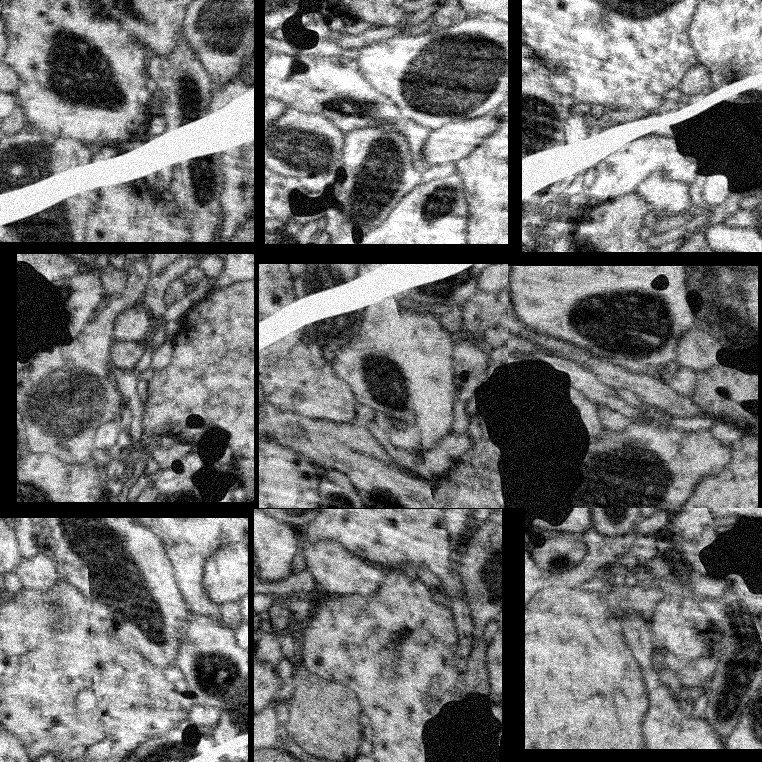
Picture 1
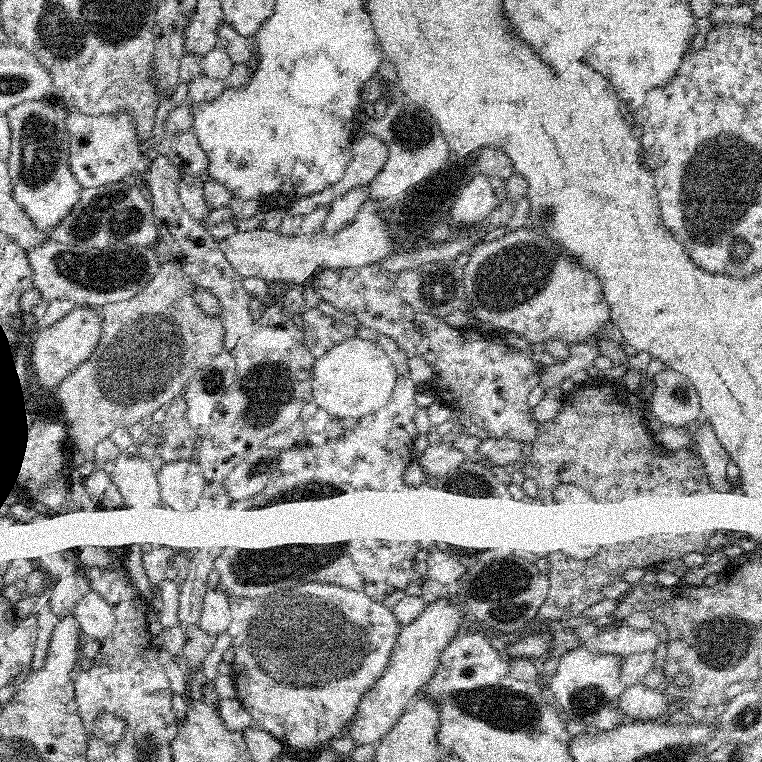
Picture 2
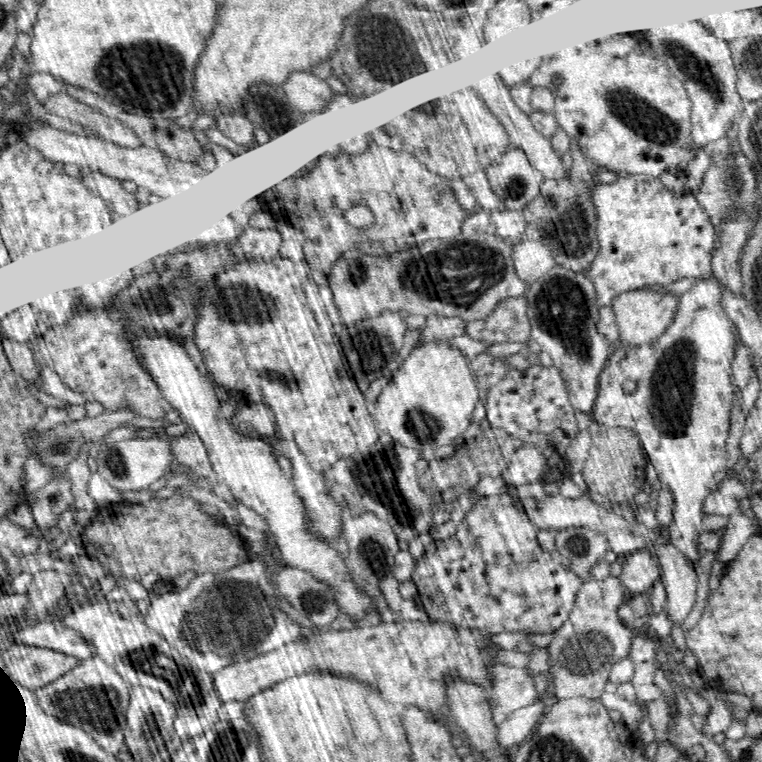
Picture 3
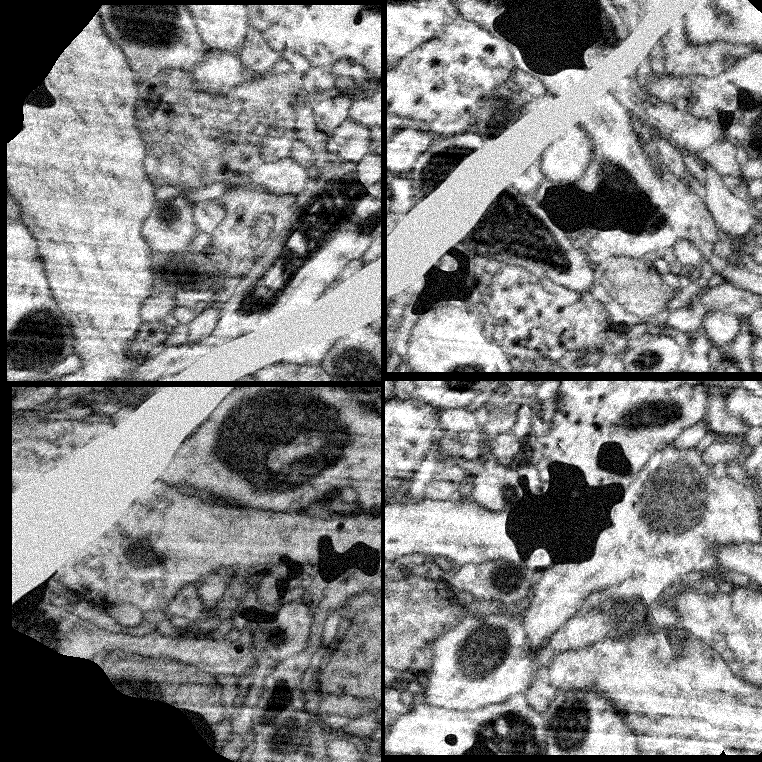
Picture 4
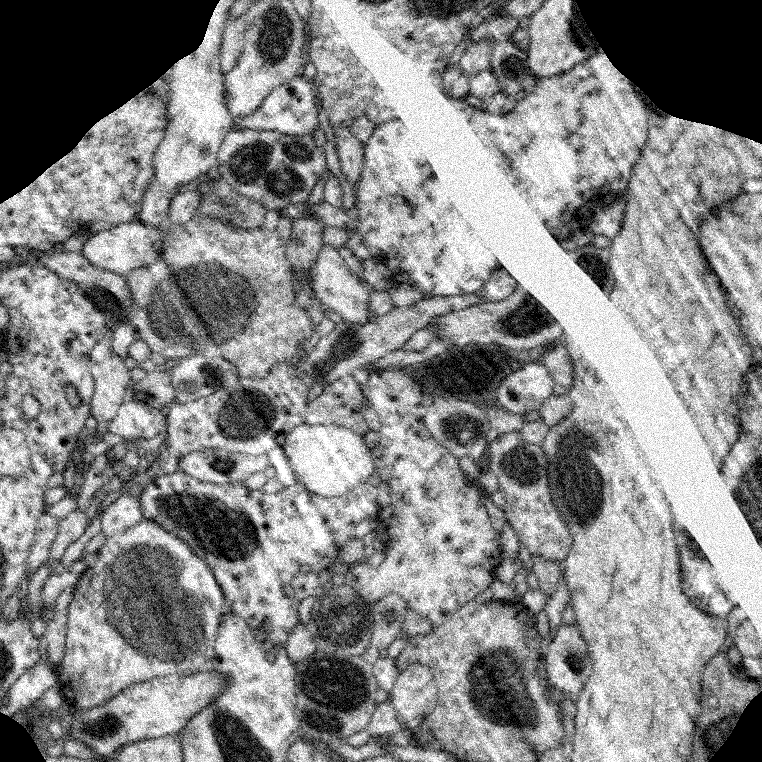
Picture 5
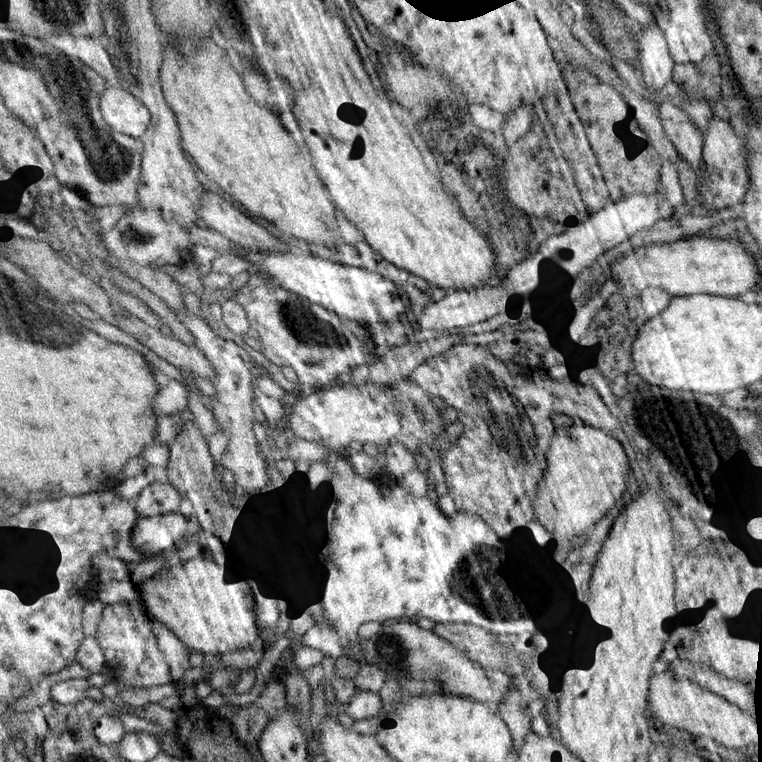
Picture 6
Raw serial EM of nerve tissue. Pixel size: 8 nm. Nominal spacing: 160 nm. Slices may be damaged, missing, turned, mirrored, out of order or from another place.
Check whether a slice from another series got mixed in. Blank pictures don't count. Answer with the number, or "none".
6

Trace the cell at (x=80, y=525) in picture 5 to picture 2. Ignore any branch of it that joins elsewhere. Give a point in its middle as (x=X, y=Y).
(x=273, y=384)

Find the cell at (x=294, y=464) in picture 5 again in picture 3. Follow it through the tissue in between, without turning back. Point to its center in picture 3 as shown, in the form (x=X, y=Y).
(x=428, y=404)

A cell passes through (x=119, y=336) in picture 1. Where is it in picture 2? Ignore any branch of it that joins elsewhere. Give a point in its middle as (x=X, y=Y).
(x=138, y=485)

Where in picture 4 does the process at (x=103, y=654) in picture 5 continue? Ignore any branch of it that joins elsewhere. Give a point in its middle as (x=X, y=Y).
(x=669, y=519)

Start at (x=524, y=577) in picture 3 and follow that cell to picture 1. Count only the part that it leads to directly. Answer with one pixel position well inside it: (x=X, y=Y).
(x=692, y=527)

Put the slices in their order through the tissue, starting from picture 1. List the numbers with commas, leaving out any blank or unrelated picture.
1, 3, 4, 2, 5

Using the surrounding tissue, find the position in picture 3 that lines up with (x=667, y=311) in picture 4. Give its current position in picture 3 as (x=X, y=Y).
(x=611, y=512)

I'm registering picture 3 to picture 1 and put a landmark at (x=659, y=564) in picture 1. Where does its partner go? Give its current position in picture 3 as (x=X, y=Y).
(x=436, y=612)

